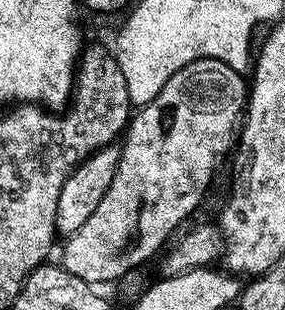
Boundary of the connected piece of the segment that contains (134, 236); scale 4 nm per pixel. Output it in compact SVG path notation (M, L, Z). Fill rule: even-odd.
M197 59L172 75L159 95L131 117L124 131L126 143L120 146L122 155L116 176L112 176L112 184L108 192L104 192L104 200L100 200L96 212L88 216L80 232L65 239L66 247L60 259L62 269L72 272L72 276L80 280L99 284L122 278L141 262L148 261L154 253L157 255L179 229L177 226L197 208L202 193L214 178L214 165L218 158L224 157L229 150L231 153L240 126L239 119L243 117L247 102L247 79L218 59Z

